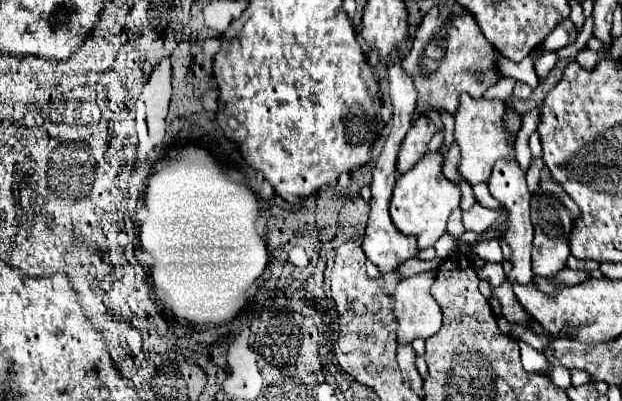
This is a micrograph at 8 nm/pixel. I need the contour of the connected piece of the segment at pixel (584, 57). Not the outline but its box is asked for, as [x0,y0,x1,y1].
[576,49,600,69]

